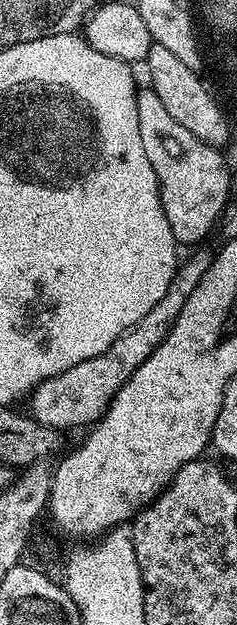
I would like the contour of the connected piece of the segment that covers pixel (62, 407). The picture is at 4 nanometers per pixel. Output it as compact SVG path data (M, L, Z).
M201 251L193 255L185 262L182 261L177 267L177 273L173 275L173 282L167 288L163 300L143 316L143 320L136 326L119 336L107 352L99 352L99 356L91 356L91 360L83 360L83 364L75 364L75 368L67 368L67 372L59 372L47 380L43 380L35 389L30 390L27 395L27 413L30 418L34 418L39 424L50 426L55 431L64 432L72 426L92 427L101 419L105 409L109 406L109 401L117 394L122 384L151 356L154 348L162 342L169 334L169 329L173 326L174 320L179 316L187 296L203 280L207 268L213 263L213 254L210 251Z

